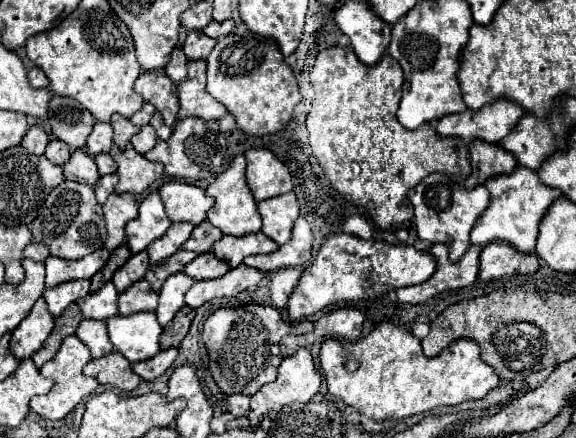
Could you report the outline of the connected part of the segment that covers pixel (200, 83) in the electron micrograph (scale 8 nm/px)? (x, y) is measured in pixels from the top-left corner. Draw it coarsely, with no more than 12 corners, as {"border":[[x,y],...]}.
{"border":[[206,61],[188,63],[178,85],[178,117],[222,119],[224,105],[206,93]]}

